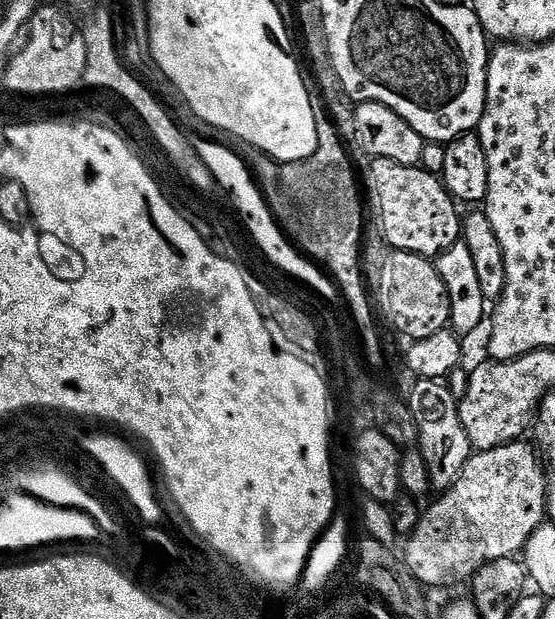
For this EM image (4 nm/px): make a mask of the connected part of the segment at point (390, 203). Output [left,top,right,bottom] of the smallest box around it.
[368,159,462,257]

